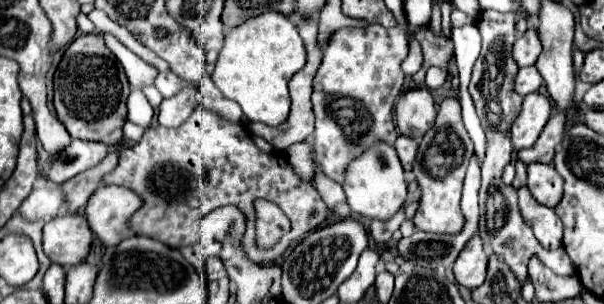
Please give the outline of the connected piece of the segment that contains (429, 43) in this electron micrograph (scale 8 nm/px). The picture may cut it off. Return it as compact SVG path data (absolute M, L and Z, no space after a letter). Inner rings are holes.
M421 28L419 32L415 32L415 38L421 42L421 48L423 48L423 66L413 76L413 82L417 86L423 86L425 72L429 66L441 66L441 68L447 66L451 54L453 54L453 44L449 40L445 40L443 36L433 36L433 32L429 28Z

